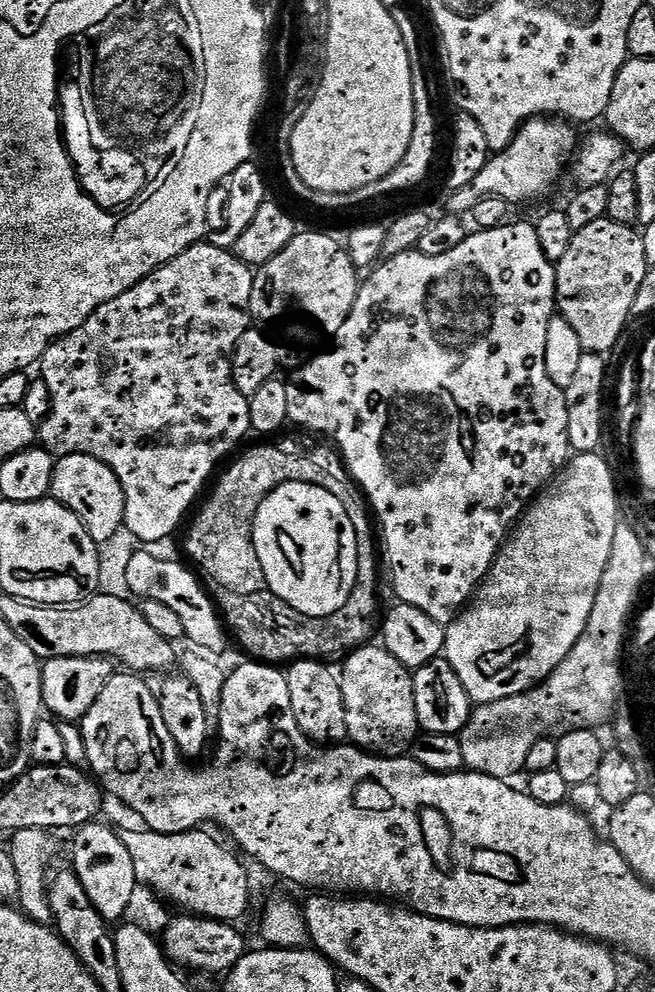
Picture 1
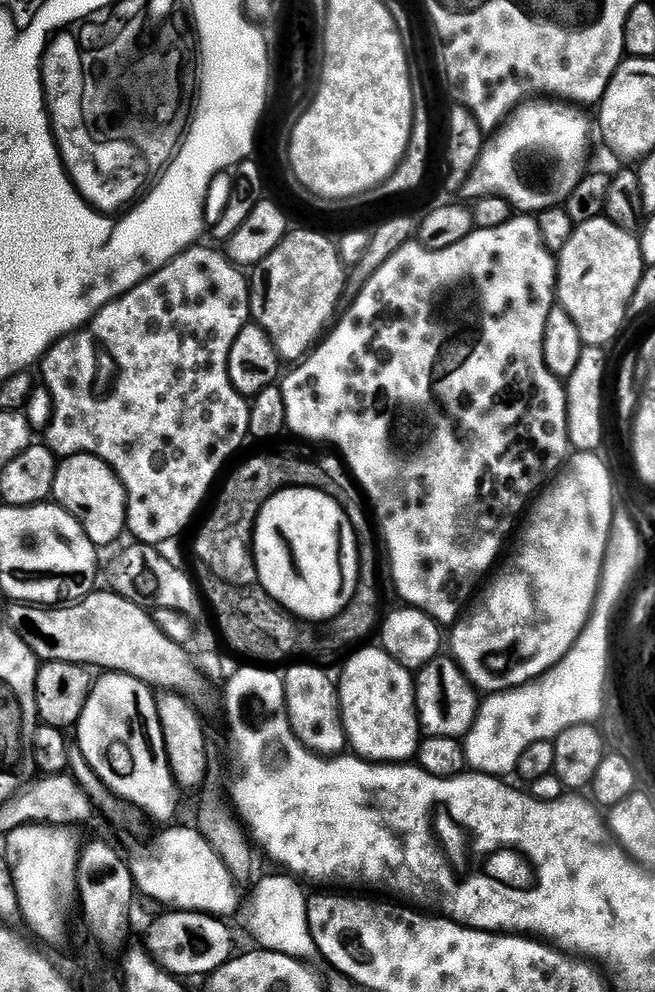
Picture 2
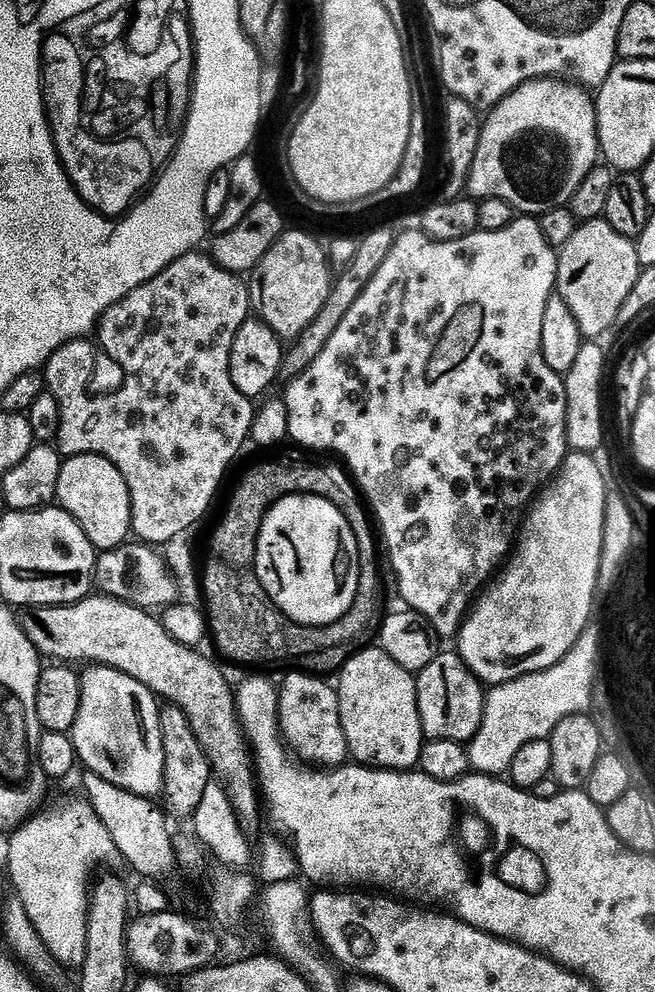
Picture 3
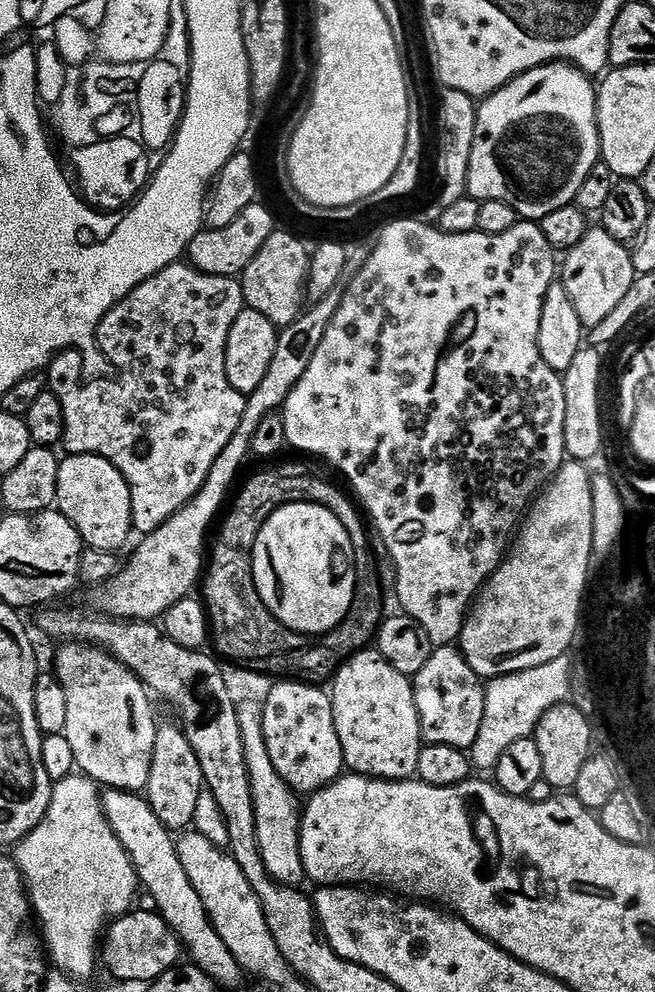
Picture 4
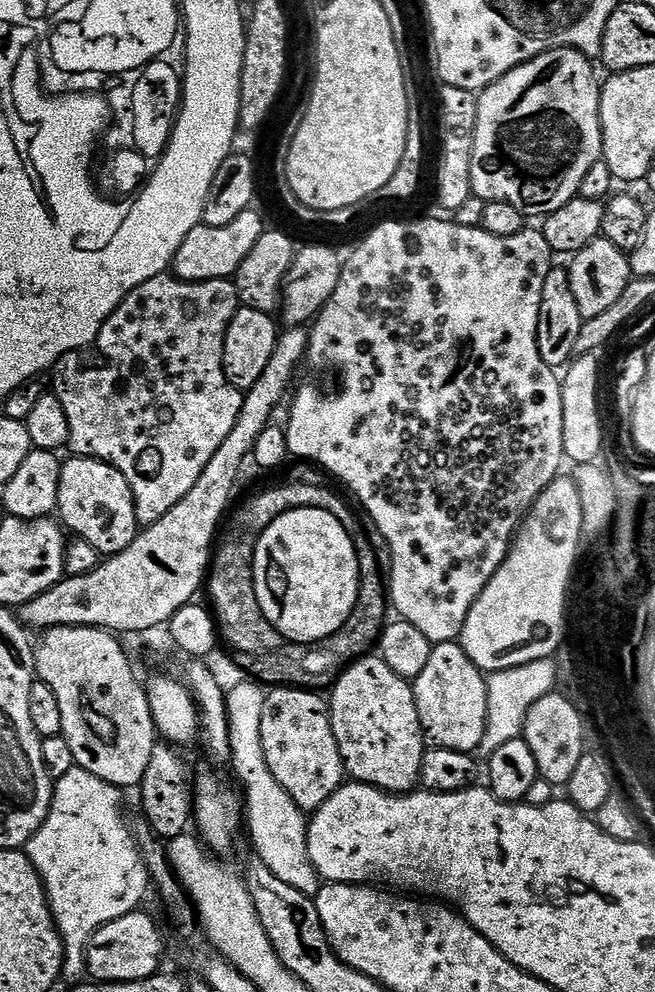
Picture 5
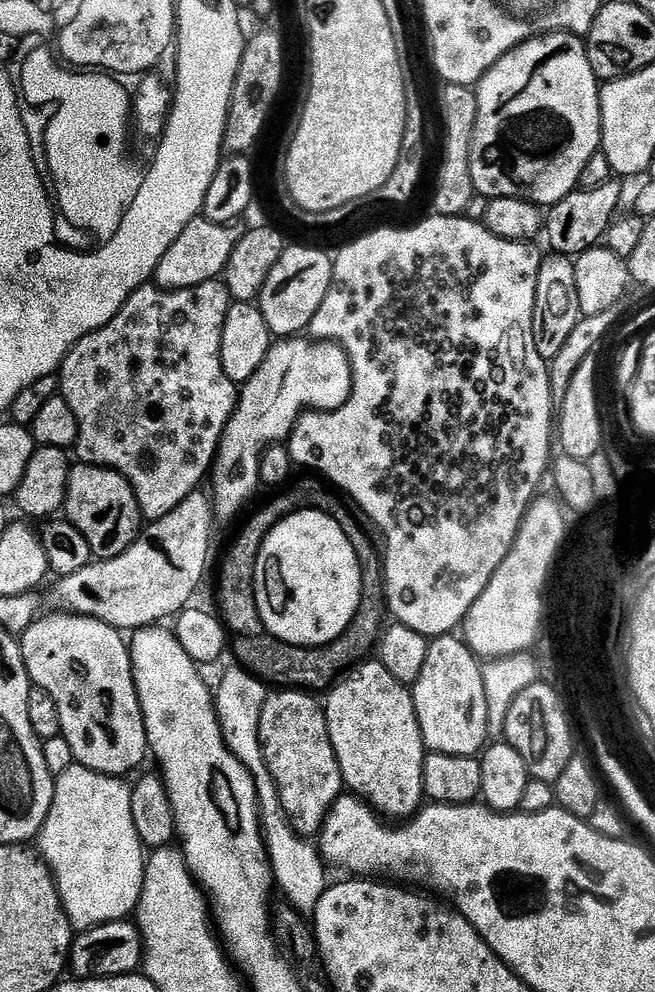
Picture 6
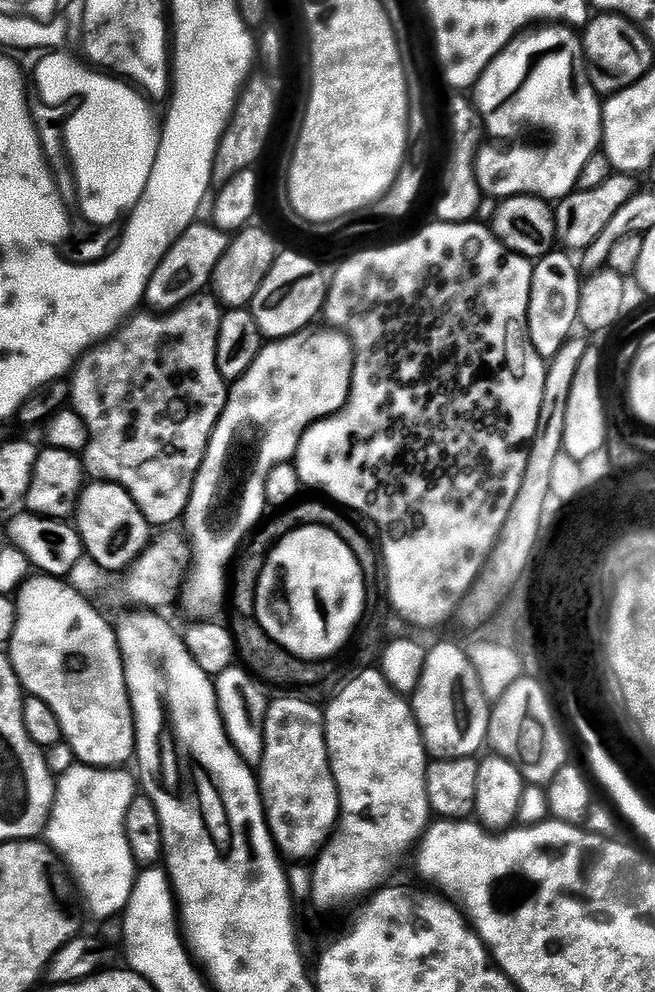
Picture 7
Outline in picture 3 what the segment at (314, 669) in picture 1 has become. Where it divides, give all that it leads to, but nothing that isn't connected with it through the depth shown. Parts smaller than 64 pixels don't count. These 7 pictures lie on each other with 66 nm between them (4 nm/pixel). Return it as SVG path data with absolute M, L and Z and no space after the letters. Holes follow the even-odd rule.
M292 672L279 685L280 731L282 739L297 761L324 770L335 770L349 763L348 743L342 730L340 697L337 689L316 676ZM305 760L305 761L304 761ZM308 763L308 764L306 764ZM316 764L316 765L312 765ZM321 764L321 765L320 765Z

